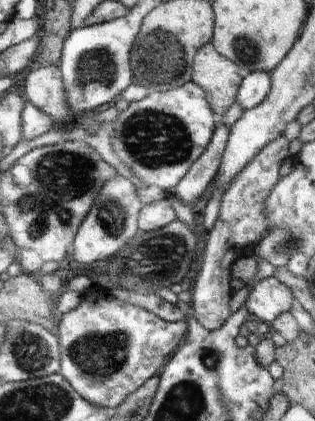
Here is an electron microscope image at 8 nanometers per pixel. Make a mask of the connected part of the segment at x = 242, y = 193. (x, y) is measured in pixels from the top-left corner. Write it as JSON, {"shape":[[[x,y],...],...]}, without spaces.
{"shape":[[[282,134],[272,144],[264,149],[246,165],[246,169],[230,184],[223,193],[219,205],[219,214],[214,228],[209,232],[208,242],[204,249],[202,267],[198,273],[197,281],[192,293],[190,305],[194,319],[210,331],[218,330],[228,319],[230,312],[230,299],[234,294],[230,287],[231,267],[238,255],[238,243],[246,245],[250,251],[255,249],[256,242],[270,229],[268,213],[266,213],[266,200],[278,181],[280,181],[280,166],[288,154],[290,142]]]}

